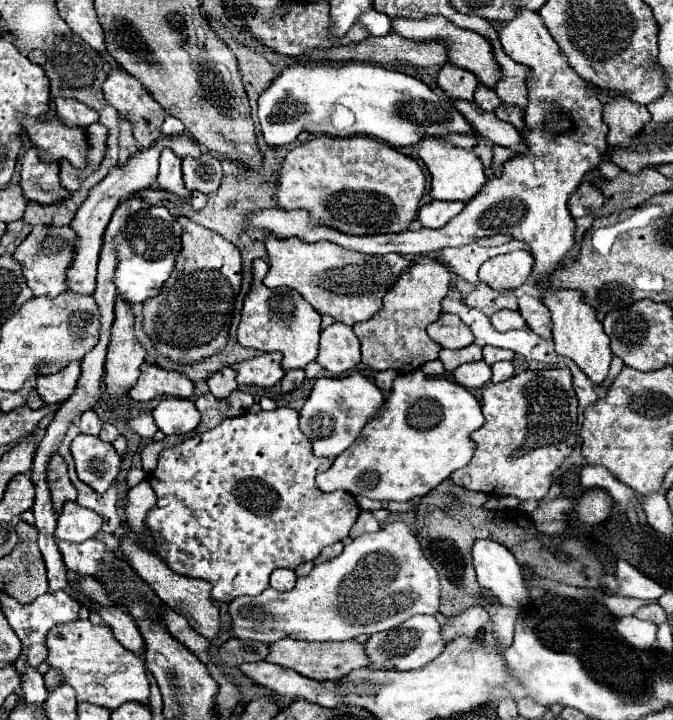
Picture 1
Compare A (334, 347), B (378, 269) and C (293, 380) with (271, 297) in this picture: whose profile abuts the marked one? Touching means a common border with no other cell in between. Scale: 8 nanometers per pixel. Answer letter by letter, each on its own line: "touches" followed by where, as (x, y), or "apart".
A: touches (318, 345)
B: touches (289, 288)
C: touches (294, 368)

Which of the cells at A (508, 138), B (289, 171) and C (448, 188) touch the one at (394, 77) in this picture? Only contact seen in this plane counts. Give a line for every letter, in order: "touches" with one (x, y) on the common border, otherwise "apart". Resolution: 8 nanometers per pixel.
A: touches (461, 114)
B: touches (355, 135)
C: touches (430, 137)

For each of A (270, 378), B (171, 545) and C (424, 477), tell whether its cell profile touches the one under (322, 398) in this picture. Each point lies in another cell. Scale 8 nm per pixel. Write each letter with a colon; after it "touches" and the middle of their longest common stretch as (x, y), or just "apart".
A: apart
B: touches (310, 440)
C: touches (360, 432)

